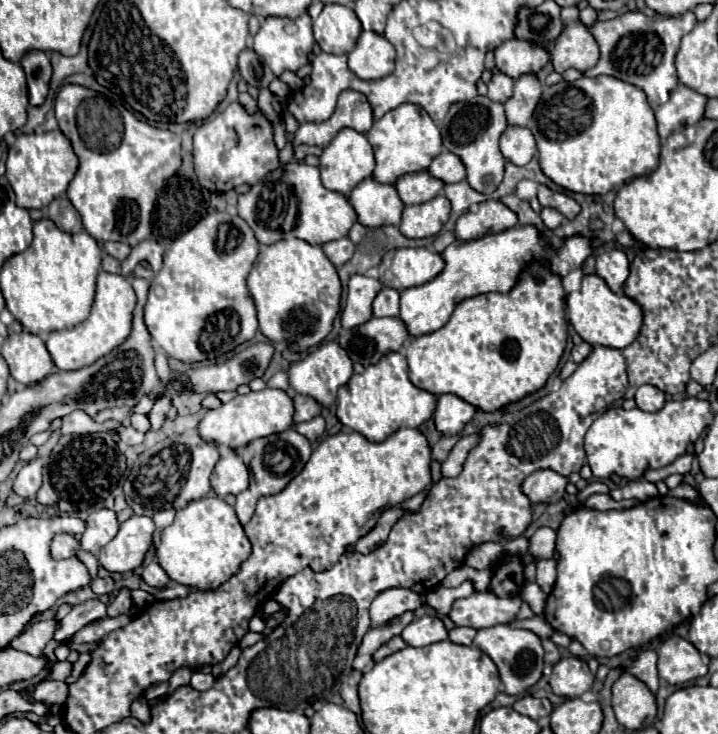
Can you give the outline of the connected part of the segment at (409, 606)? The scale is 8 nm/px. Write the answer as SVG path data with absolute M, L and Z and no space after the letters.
M390 588L384 590L370 606L370 620L374 626L386 624L388 620L408 612L408 610L416 610L424 604L424 598L412 590L404 590L404 588Z

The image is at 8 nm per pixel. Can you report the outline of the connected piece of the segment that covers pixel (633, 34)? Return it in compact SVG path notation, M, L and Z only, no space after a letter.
M624 12L608 22L592 24L592 34L600 46L600 60L594 68L584 72L584 78L592 76L614 76L628 84L642 88L648 96L652 108L664 104L670 92L678 86L674 58L684 34L688 34L696 24L694 12L684 12L678 16L644 16L642 12Z

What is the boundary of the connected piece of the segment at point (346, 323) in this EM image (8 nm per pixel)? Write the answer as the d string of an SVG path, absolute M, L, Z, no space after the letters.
M352 276L348 282L346 306L342 308L342 328L356 328L372 318L372 300L382 290L382 284L368 276Z

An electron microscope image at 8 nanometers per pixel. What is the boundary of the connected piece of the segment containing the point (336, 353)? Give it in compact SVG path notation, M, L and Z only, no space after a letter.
M338 342L320 344L304 360L298 360L288 368L290 388L294 388L302 396L314 398L322 408L328 408L328 406L332 406L336 402L338 388L342 384L346 384L350 380L350 376L352 376L352 362L350 362L348 354L338 346Z

